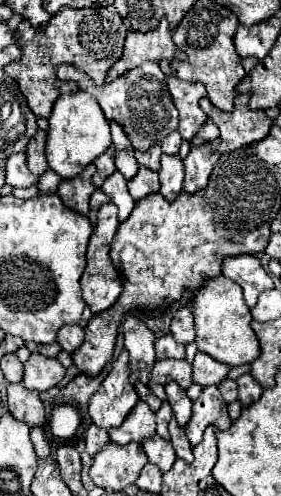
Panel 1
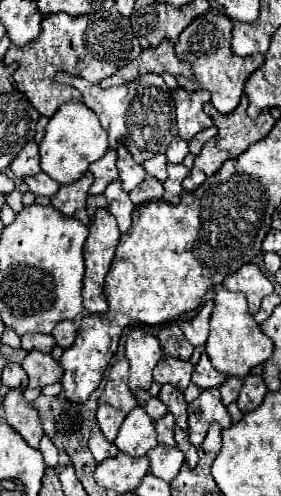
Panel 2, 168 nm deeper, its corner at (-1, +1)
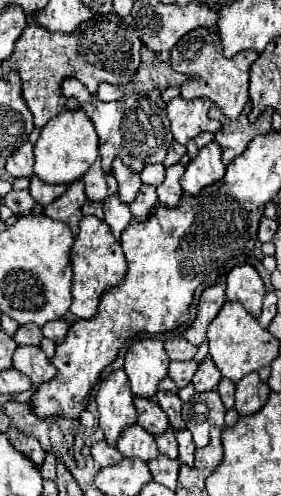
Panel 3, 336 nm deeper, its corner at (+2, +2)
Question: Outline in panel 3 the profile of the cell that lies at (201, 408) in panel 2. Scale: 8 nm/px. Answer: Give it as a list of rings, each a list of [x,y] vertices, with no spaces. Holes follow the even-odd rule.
[[[218,391],[196,393],[188,403],[182,405],[186,429],[192,433],[196,447],[204,447],[210,441],[210,427],[224,427],[224,405]]]

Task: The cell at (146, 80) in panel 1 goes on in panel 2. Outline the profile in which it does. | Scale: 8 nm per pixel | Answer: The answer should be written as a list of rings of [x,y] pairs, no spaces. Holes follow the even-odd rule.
[[[59,72],[55,76],[61,84],[69,84],[83,94],[83,102],[97,114],[101,126],[107,130],[109,144],[125,144],[131,152],[135,162],[145,162],[155,154],[163,154],[167,144],[177,134],[177,120],[175,120],[175,104],[171,104],[171,92],[159,74],[145,74],[133,82],[115,86],[115,88],[101,88],[89,84],[83,78],[71,76],[67,72]],[[143,102],[143,104],[141,104]]]

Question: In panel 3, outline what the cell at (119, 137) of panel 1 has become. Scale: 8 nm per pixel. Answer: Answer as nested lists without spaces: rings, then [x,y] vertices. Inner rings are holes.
[[[116,159],[112,163],[112,173],[118,179],[118,195],[120,195],[120,199],[124,203],[130,203],[138,195],[138,189],[142,185],[140,175],[136,171],[130,171],[130,167],[126,167],[120,159]]]

